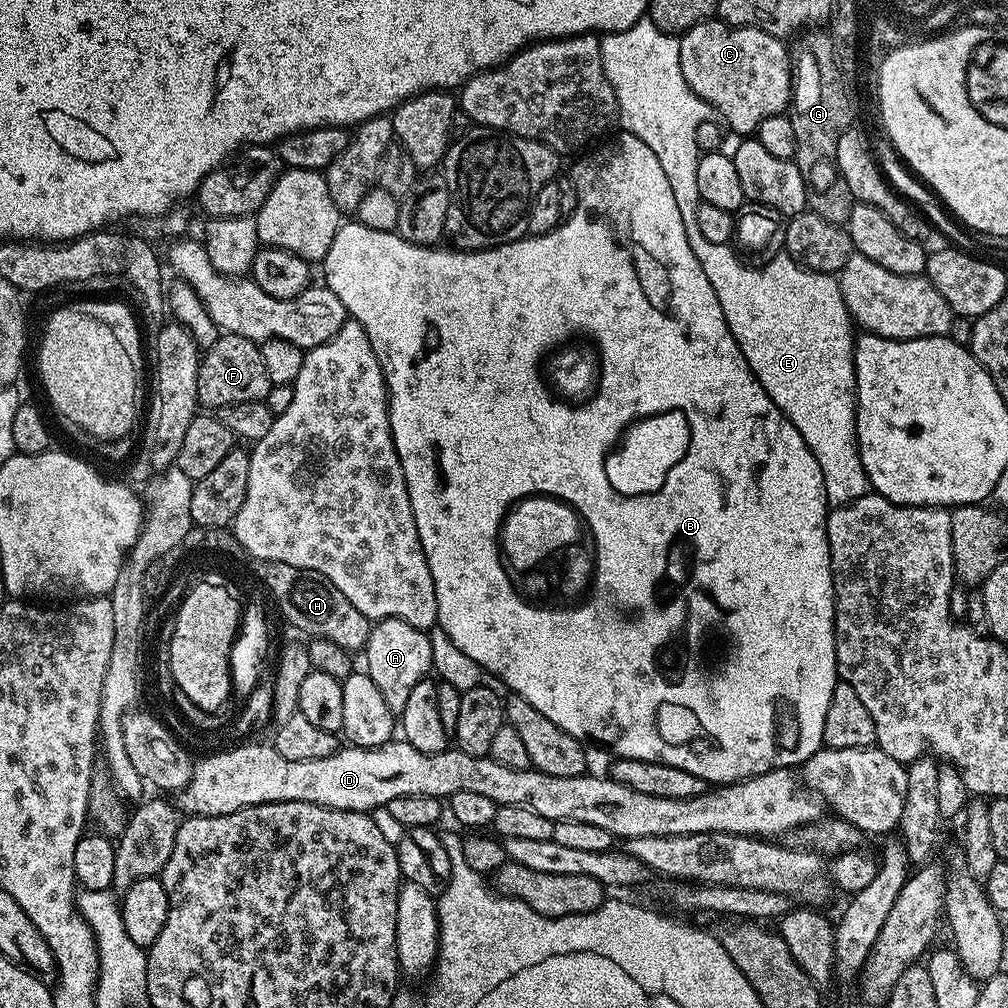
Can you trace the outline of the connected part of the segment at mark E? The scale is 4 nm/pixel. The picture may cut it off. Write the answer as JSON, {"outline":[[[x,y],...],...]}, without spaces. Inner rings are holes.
{"outline":[[[645,18],[634,22],[634,26],[630,26],[621,32],[609,32],[601,35],[600,53],[602,54],[602,70],[606,70],[606,78],[610,82],[610,86],[614,86],[618,120],[621,125],[624,123],[622,125],[623,131],[642,138],[642,142],[646,142],[646,146],[650,146],[650,150],[654,150],[655,156],[658,157],[658,163],[662,166],[662,170],[670,182],[670,190],[674,190],[674,199],[678,202],[678,210],[682,213],[682,226],[686,226],[686,238],[690,242],[690,250],[694,250],[694,258],[698,258],[698,262],[702,262],[702,270],[705,272],[706,278],[710,278],[710,286],[714,286],[714,294],[718,294],[718,302],[722,302],[722,314],[730,326],[730,334],[734,334],[734,338],[738,342],[750,370],[756,375],[758,382],[774,402],[774,406],[778,406],[778,410],[782,410],[782,414],[792,423],[794,430],[798,430],[798,434],[802,434],[806,446],[810,446],[810,454],[814,454],[814,458],[818,458],[818,466],[822,466],[822,482],[826,482],[826,498],[829,505],[832,508],[844,508],[848,504],[853,504],[858,498],[869,495],[868,475],[862,466],[862,458],[856,441],[856,346],[854,343],[854,331],[852,332],[854,324],[848,315],[846,302],[840,293],[839,279],[830,272],[815,272],[805,268],[804,265],[799,264],[797,260],[792,259],[787,254],[773,255],[771,258],[765,259],[768,261],[761,268],[751,268],[750,265],[743,264],[736,257],[737,249],[732,244],[709,242],[700,233],[698,230],[698,206],[702,201],[698,194],[698,162],[702,154],[698,150],[697,135],[698,126],[702,126],[702,122],[710,119],[710,109],[705,100],[698,98],[698,94],[694,94],[694,90],[690,90],[686,78],[682,78],[680,42],[673,33],[658,30],[658,26],[654,26],[652,20]]]}

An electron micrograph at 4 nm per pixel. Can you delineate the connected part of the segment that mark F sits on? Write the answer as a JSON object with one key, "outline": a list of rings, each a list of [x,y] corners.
{"outline":[[[220,334],[200,357],[198,398],[201,409],[215,410],[222,406],[230,406],[234,402],[264,400],[269,387],[270,381],[257,341],[242,338],[238,334]]]}

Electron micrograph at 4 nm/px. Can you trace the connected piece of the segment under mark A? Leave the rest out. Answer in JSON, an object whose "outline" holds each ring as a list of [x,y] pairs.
{"outline":[[[398,618],[378,620],[372,624],[372,632],[362,649],[363,656],[368,663],[368,677],[372,679],[374,686],[378,686],[378,690],[382,690],[382,698],[393,714],[399,714],[403,710],[410,699],[410,690],[414,690],[414,686],[418,686],[418,682],[433,671],[429,633]]]}

